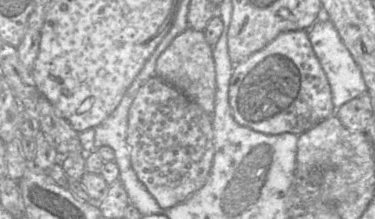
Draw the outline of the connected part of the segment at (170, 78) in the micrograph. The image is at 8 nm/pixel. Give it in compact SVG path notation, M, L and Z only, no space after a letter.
M188 28L175 37L158 58L155 75L183 92L208 115L213 114L216 95L213 47L207 42L204 32Z

